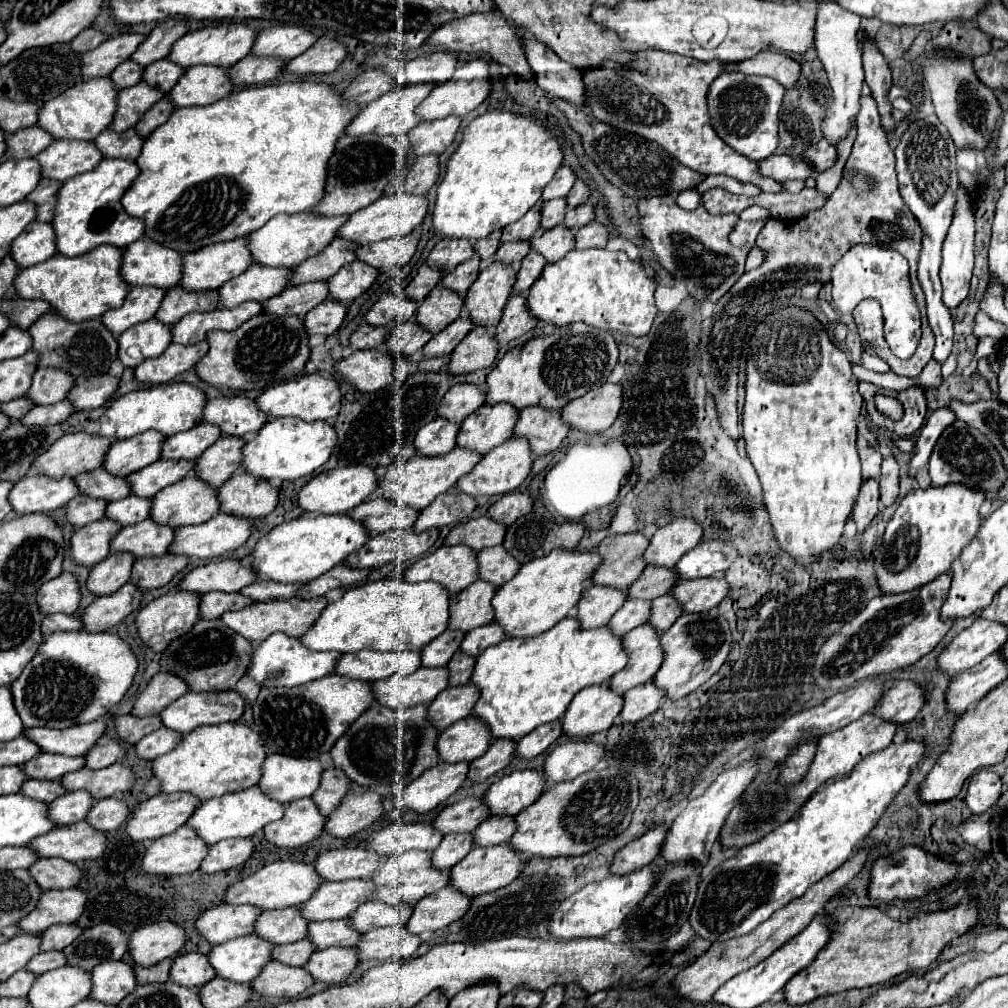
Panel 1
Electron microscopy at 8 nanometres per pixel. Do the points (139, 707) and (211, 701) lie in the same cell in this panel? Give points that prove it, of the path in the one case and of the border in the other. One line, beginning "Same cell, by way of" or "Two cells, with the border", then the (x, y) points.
Two cells, with the border (160, 715), (161, 711), (165, 710), (165, 707), (168, 707), (172, 702), (175, 702), (178, 698), (191, 691)

